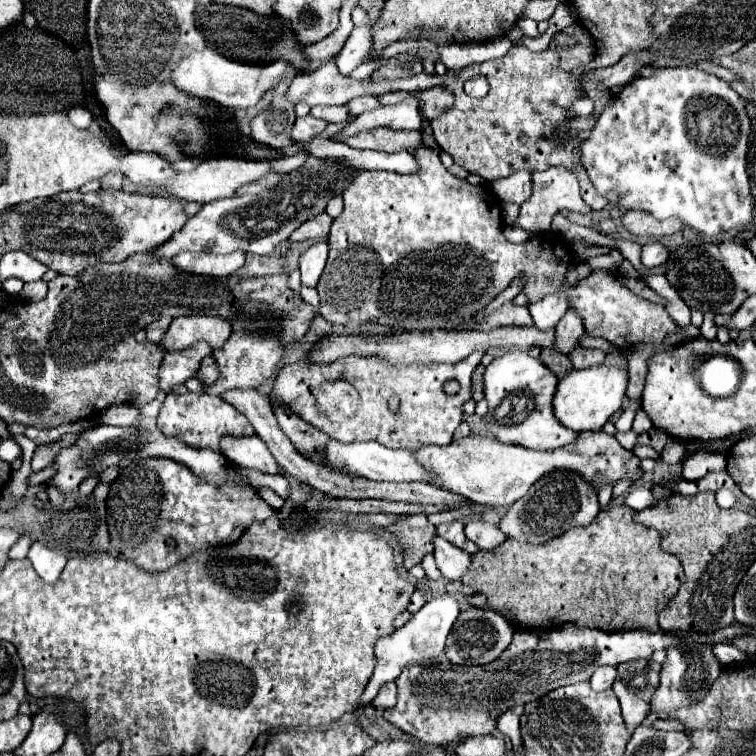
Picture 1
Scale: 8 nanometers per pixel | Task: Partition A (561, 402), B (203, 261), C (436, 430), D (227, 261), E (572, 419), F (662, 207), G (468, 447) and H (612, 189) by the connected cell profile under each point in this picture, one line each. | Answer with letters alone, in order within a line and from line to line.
A E
B D
C
F H
G

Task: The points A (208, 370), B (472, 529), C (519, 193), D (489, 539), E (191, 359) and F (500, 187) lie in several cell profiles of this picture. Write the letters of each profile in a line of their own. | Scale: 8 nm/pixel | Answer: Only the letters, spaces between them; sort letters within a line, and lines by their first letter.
A
B D
C F
E

